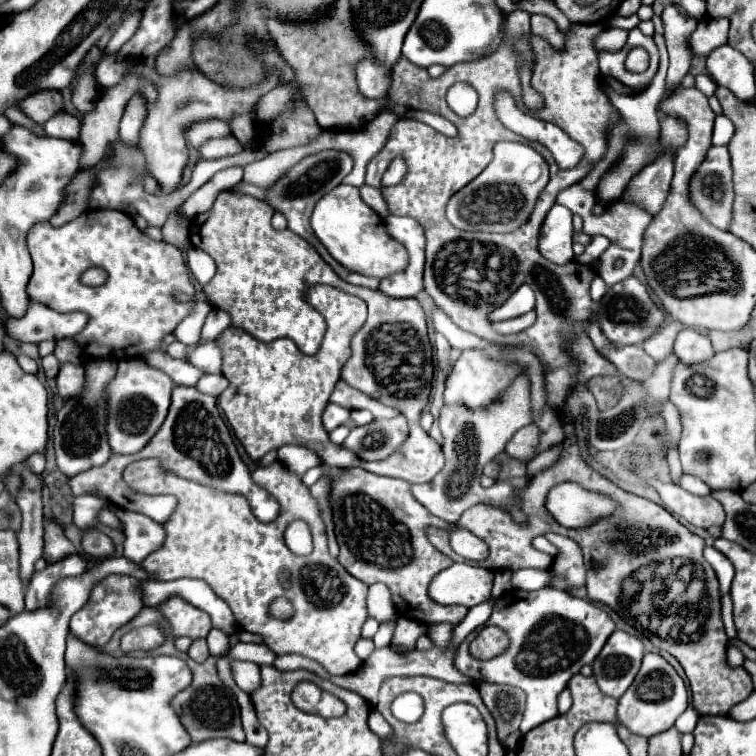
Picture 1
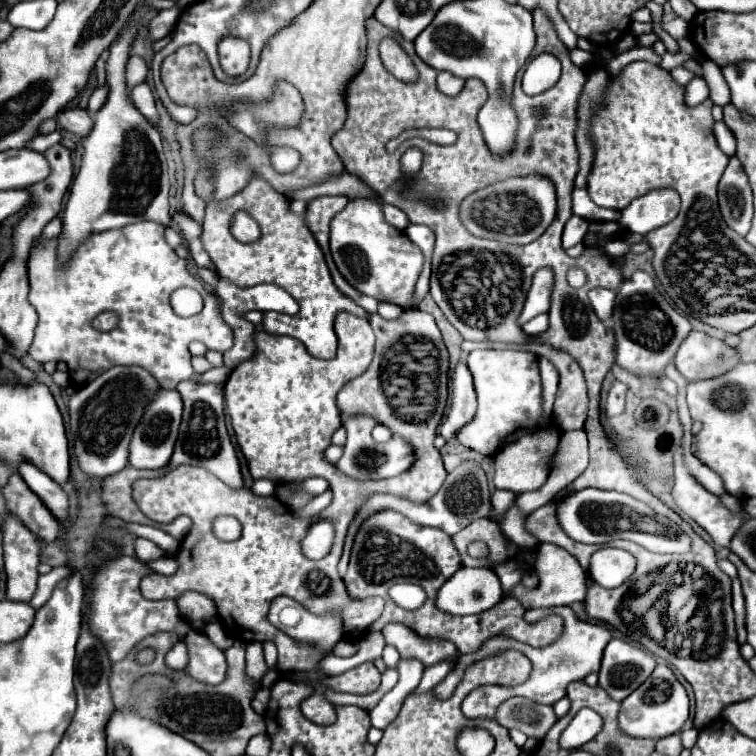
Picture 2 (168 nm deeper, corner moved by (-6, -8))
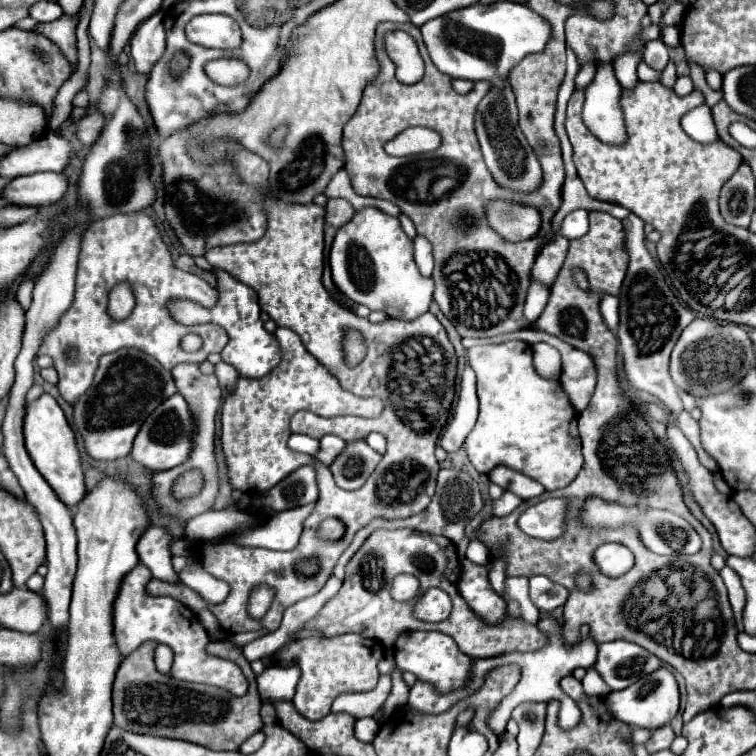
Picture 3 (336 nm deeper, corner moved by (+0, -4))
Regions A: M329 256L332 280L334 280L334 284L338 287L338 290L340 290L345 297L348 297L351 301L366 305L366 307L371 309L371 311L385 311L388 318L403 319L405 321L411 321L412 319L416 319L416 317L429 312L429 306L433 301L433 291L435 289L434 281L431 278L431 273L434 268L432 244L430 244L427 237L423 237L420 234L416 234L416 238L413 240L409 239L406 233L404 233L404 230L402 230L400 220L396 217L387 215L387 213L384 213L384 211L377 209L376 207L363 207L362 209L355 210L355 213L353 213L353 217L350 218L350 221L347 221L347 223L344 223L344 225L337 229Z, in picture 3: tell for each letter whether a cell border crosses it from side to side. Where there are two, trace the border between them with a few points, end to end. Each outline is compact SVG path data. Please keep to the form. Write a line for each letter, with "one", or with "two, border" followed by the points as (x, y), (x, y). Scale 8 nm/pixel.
A: two, border (413, 240), (412, 250), (415, 265), (424, 276), (430, 278)

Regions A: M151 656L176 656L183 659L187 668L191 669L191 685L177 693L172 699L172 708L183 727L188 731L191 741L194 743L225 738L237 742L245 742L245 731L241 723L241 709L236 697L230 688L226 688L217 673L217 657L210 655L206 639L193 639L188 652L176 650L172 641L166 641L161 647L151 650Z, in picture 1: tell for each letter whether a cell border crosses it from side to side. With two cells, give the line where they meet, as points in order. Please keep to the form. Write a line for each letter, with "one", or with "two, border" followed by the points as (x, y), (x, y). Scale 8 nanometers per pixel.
A: two, border (187, 652), (191, 658), (198, 662), (202, 662), (208, 656), (211, 656)

